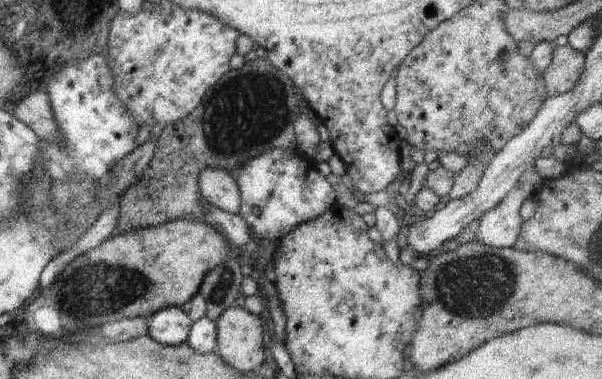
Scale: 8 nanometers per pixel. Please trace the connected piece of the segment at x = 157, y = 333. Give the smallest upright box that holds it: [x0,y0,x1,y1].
[147,307,191,345]

